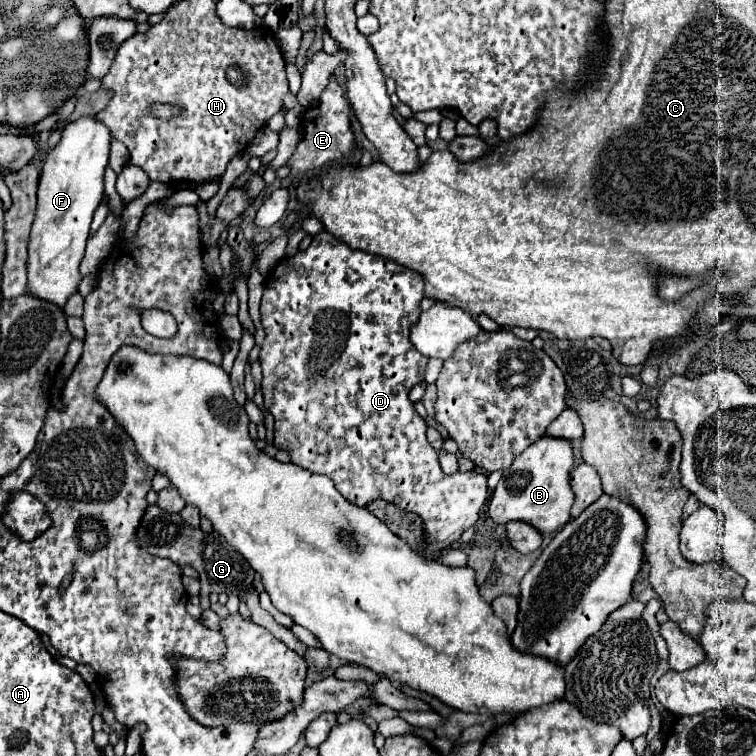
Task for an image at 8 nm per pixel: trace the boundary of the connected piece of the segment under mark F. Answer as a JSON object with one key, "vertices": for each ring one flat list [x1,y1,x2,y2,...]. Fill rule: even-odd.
{"vertices":[[79,117,77,121,65,125,65,129,61,131,61,141,47,153,43,165,39,191,37,191,37,213,29,241,29,285,31,285,31,295,57,303,59,307,65,305,67,297,73,295,81,283,79,261,83,259,85,253,85,243,89,237,89,225,93,213,103,197,103,171,107,167,109,143,111,143,111,133,107,125,95,121,95,117]]}

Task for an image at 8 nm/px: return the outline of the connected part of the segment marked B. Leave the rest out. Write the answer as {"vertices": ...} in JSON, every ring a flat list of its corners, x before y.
{"vertices":[[539,437,523,455,515,457,509,469,503,471,503,477,489,501,489,517,495,523,509,521,527,521,537,527,541,533,551,533,565,525,571,515,573,491,569,485,569,471,573,467,573,445,561,437]]}

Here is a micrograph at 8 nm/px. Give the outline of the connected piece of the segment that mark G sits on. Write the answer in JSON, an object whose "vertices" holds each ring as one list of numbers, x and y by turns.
{"vertices":[[157,505,147,507,147,511,141,517,141,523,137,527,135,541,139,543,141,549,149,551,151,555,167,557,177,565,195,567,201,575,199,597,209,595,209,593,237,593,239,595,247,585,253,583,253,577,255,577,255,571,251,569,251,565,239,553,235,553,235,549,231,549,227,545,227,541,223,541,223,537,219,537,219,533,213,531,213,533,205,535,201,529,189,527,181,519,181,515,165,513]]}

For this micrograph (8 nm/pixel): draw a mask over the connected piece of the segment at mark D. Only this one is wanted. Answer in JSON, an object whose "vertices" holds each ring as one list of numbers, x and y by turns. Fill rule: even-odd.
{"vertices":[[323,231,317,233,311,241,311,245,305,251,299,251,293,257,285,257,283,261,279,261,279,265,269,273,267,281,265,281,265,293,261,299,261,325,265,329,265,343,261,347,259,353,259,363,263,369,263,401,265,401,265,409,269,409,269,413,275,419,275,439,273,445,289,451,291,453,291,461,303,469,309,469,311,473,321,473,327,475,337,491,353,505,365,507,369,501,373,499,385,499,393,505,397,505,399,509,405,511,413,511,417,513,423,523,425,523,425,539,429,543,429,547,433,551,437,551,437,555,443,549,449,549,453,541,457,541,461,537,461,533,467,527,473,527,479,519,479,511,485,505,487,497,489,497,489,487,487,487,487,477,483,473,471,471,471,473,455,473,455,475,445,475,441,471,439,465,439,453,431,447,431,443,427,441,427,423,423,417,419,417,419,413,415,411,413,403,409,401,409,391,421,383,425,379,425,365,429,361,429,357,425,357,423,353,419,353,413,343,411,343,411,329,417,325,419,315,421,315,421,299,425,297,425,281,417,271,411,271,391,259,383,259,379,255,371,255,365,251,357,251,351,249,349,245,345,245,343,241,335,239,331,233],[309,401,321,401,327,407,327,417,317,425,311,427,305,423,305,407]]}

